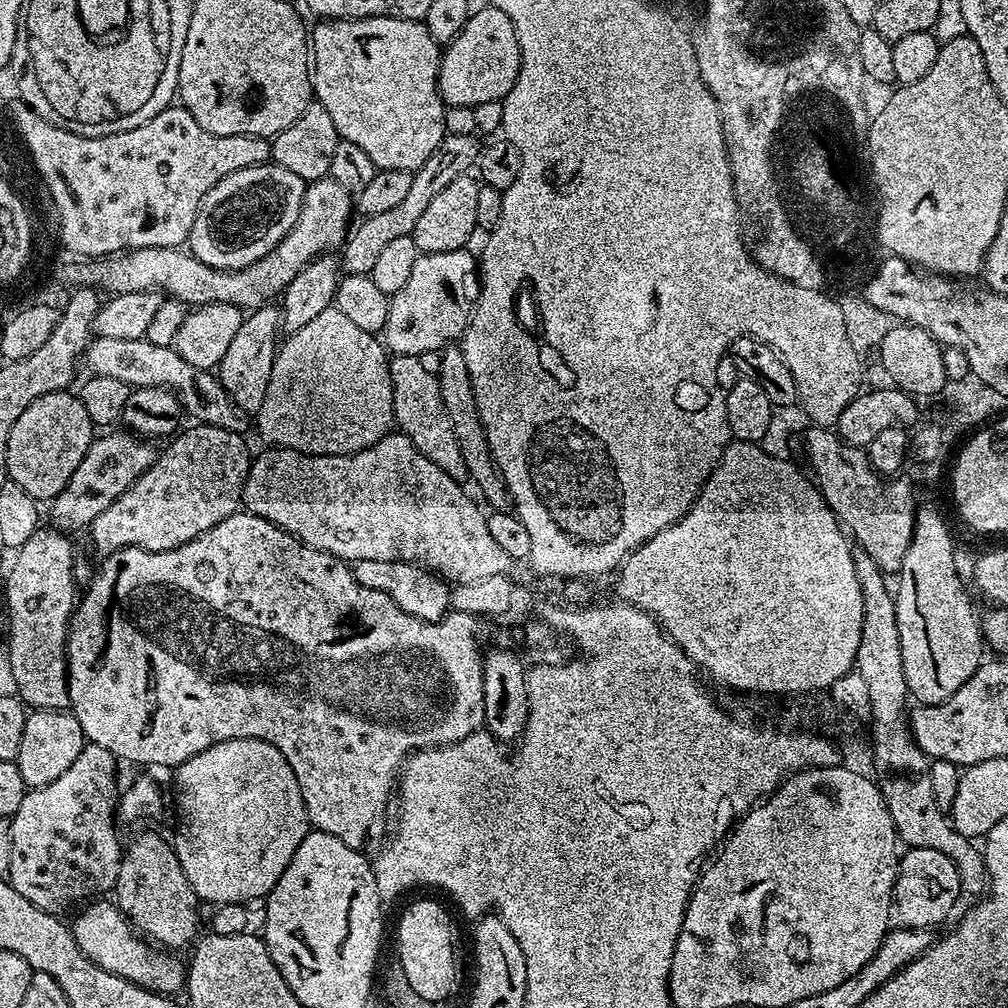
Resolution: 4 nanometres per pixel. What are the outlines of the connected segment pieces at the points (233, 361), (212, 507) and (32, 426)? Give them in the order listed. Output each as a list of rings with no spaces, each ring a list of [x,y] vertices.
[[[265,306],[249,311],[242,326],[234,334],[222,362],[218,365],[218,377],[221,386],[228,392],[229,398],[245,414],[259,413],[266,398],[266,390],[272,373],[272,363],[276,360],[278,339],[276,332],[280,328],[280,309],[276,306]]]
[[[193,423],[192,428],[177,431],[175,435],[167,441],[168,444],[157,455],[156,461],[149,466],[130,487],[119,496],[114,502],[110,502],[110,506],[106,506],[106,510],[102,510],[102,514],[98,514],[98,518],[94,518],[94,522],[90,525],[90,533],[92,532],[92,544],[100,551],[100,554],[116,552],[119,548],[141,548],[142,550],[150,550],[157,552],[158,550],[174,550],[178,546],[182,546],[186,542],[190,542],[210,528],[216,526],[218,522],[225,520],[230,514],[234,514],[241,507],[242,497],[244,494],[244,479],[248,477],[248,466],[250,463],[250,455],[248,456],[248,448],[244,445],[245,437],[238,432],[231,432],[228,429],[220,428],[218,425],[206,425],[202,423]]]
[[[71,391],[51,392],[26,406],[14,422],[8,435],[8,474],[11,480],[18,482],[26,494],[30,494],[38,502],[51,501],[53,496],[61,492],[70,482],[74,470],[78,470],[78,462],[86,454],[86,450],[94,439],[94,426],[90,422],[90,414],[86,414],[86,406],[82,406],[79,395]]]

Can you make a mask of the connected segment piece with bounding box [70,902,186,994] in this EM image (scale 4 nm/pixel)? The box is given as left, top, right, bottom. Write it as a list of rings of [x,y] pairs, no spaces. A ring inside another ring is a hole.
[[[92,902],[87,906],[81,907],[80,912],[76,916],[76,921],[71,921],[72,937],[76,942],[82,954],[86,954],[86,958],[90,958],[90,962],[94,962],[102,970],[106,970],[115,976],[121,976],[122,979],[128,980],[132,984],[136,984],[140,988],[148,988],[151,992],[159,992],[161,994],[176,994],[176,991],[183,989],[186,984],[186,968],[183,963],[179,964],[175,960],[173,953],[168,950],[161,950],[159,947],[153,946],[147,939],[141,938],[134,931],[133,927],[128,923],[127,917],[120,912],[115,903],[96,904],[100,902]]]

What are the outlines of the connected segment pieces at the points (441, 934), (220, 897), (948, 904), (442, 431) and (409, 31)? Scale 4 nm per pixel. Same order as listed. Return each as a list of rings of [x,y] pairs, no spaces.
[[[416,900],[396,924],[395,959],[406,970],[410,987],[422,998],[447,1001],[456,980],[456,948],[452,945],[452,920],[436,900]]]
[[[227,740],[177,764],[174,775],[176,808],[180,811],[180,833],[174,839],[174,847],[194,894],[212,904],[244,904],[259,896],[267,897],[310,831],[302,790],[294,770],[290,770],[290,762],[265,740]]]
[[[908,848],[904,853],[896,865],[896,884],[892,888],[895,919],[906,928],[935,929],[935,924],[951,914],[956,899],[961,899],[960,872],[937,850]]]
[[[392,356],[388,364],[390,382],[393,383],[395,427],[427,456],[432,456],[434,452],[432,440],[438,440],[442,435],[448,445],[455,445],[454,430],[450,426],[446,406],[442,406],[442,394],[438,390],[436,376],[423,368],[419,356]]]
[[[371,16],[370,18],[358,18],[357,20],[333,20],[324,18],[320,24],[310,32],[310,71],[312,73],[312,95],[315,103],[326,106],[334,126],[338,130],[340,139],[346,142],[354,142],[354,146],[362,146],[363,152],[370,158],[370,162],[376,164],[377,169],[406,170],[413,173],[417,168],[438,150],[438,142],[446,135],[444,131],[444,109],[446,107],[440,90],[436,87],[438,74],[440,73],[440,57],[442,55],[441,45],[430,34],[430,30],[423,22],[418,20],[407,20],[406,18],[394,18],[393,16]]]

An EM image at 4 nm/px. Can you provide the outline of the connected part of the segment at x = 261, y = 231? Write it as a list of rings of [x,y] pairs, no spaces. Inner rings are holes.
[[[271,162],[255,164],[246,170],[234,170],[234,174],[226,174],[206,195],[196,211],[194,226],[190,226],[187,251],[194,259],[218,271],[238,271],[248,267],[258,256],[256,244],[275,246],[287,232],[298,222],[299,211],[302,210],[306,182],[294,174],[294,170],[286,170],[286,166],[278,166]]]

